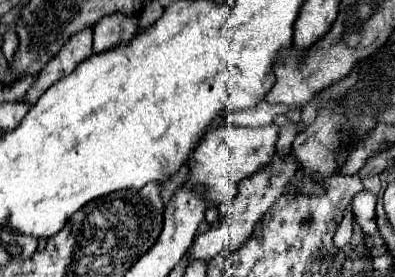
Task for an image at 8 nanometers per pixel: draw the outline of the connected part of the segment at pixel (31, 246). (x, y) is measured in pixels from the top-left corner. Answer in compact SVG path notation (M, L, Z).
M22 235L23 237L23 251L19 254L21 259L30 258L37 250L38 240L32 236Z

